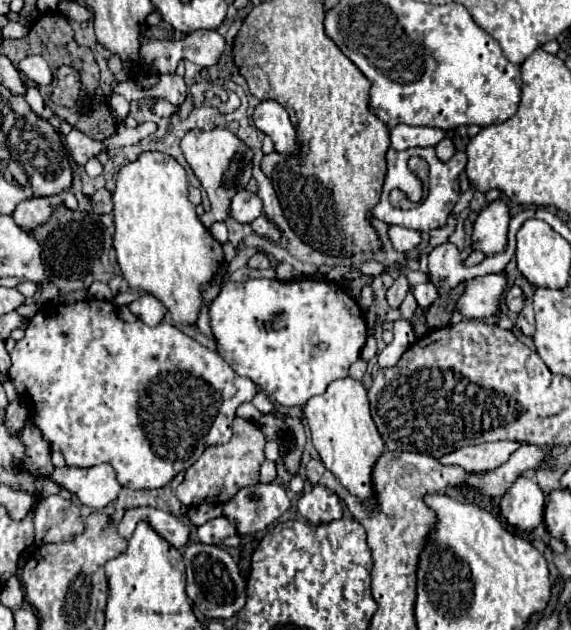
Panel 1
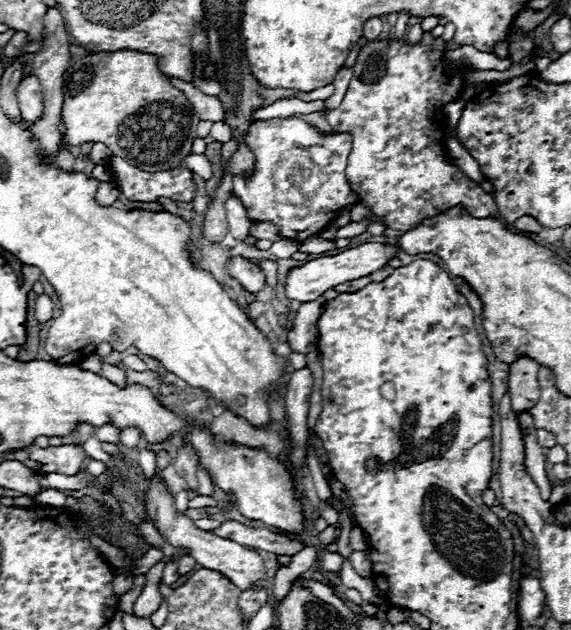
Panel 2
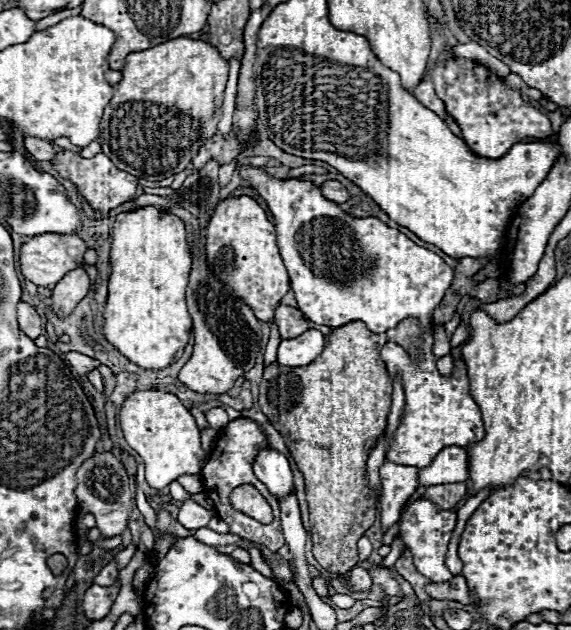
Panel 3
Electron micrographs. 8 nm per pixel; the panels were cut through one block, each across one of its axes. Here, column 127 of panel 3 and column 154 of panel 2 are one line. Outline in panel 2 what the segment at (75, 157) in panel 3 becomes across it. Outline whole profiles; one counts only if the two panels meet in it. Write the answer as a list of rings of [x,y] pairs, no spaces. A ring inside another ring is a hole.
[[[112,156],[108,160],[108,168],[112,172],[116,186],[130,202],[158,202],[158,198],[170,198],[174,202],[192,202],[192,198],[196,196],[196,182],[192,178],[192,172],[186,166],[178,166],[162,172],[144,172],[136,166],[130,166],[124,158]]]

